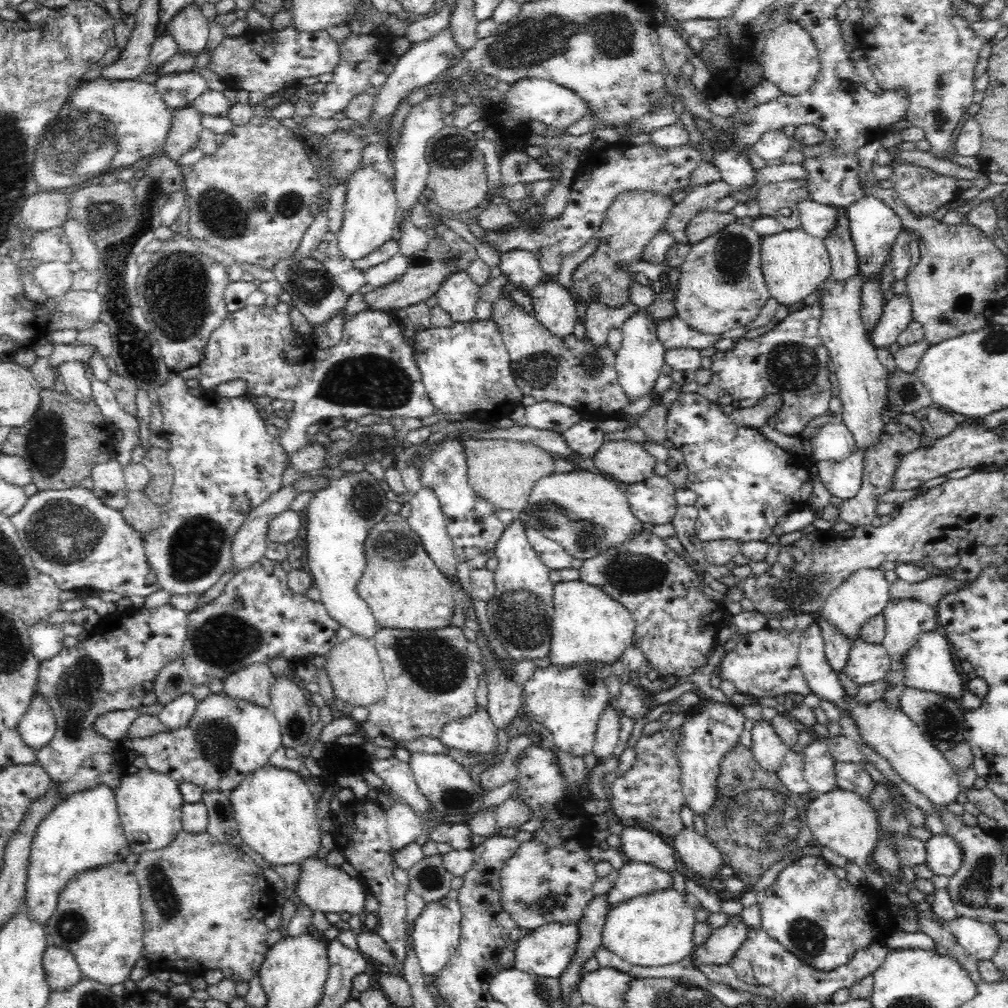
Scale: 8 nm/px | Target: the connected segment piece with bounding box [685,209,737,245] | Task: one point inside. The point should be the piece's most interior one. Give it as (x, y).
(706, 223)

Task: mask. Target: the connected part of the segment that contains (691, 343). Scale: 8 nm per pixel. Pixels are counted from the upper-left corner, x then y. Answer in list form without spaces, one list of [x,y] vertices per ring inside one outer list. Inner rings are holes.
[[[679,316],[660,320],[658,324],[658,341],[668,350],[684,348],[703,350],[713,348],[721,336],[718,334],[702,334],[690,329]]]

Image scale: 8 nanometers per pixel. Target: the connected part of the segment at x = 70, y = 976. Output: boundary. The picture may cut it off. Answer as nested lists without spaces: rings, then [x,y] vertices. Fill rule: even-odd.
[[[58,946],[47,948],[43,958],[43,967],[51,992],[68,990],[83,979],[74,955]]]

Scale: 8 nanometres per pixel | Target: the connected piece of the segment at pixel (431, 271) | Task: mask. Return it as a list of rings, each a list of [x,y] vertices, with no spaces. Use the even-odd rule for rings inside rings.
[[[439,223],[433,228],[436,231],[436,237],[429,241],[425,250],[418,251],[409,260],[409,266],[406,273],[400,276],[398,280],[386,286],[374,289],[374,291],[364,294],[368,307],[366,309],[382,310],[384,312],[395,313],[400,310],[402,317],[404,309],[416,303],[428,300],[434,296],[442,282],[450,274],[459,271],[467,271],[468,266],[479,259],[476,246],[466,242],[454,230],[451,230],[443,223]]]

